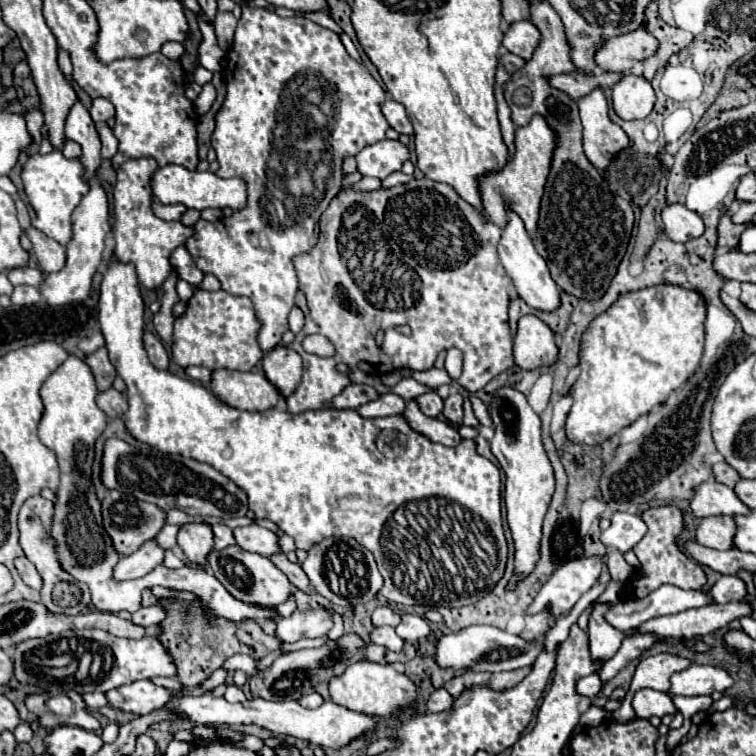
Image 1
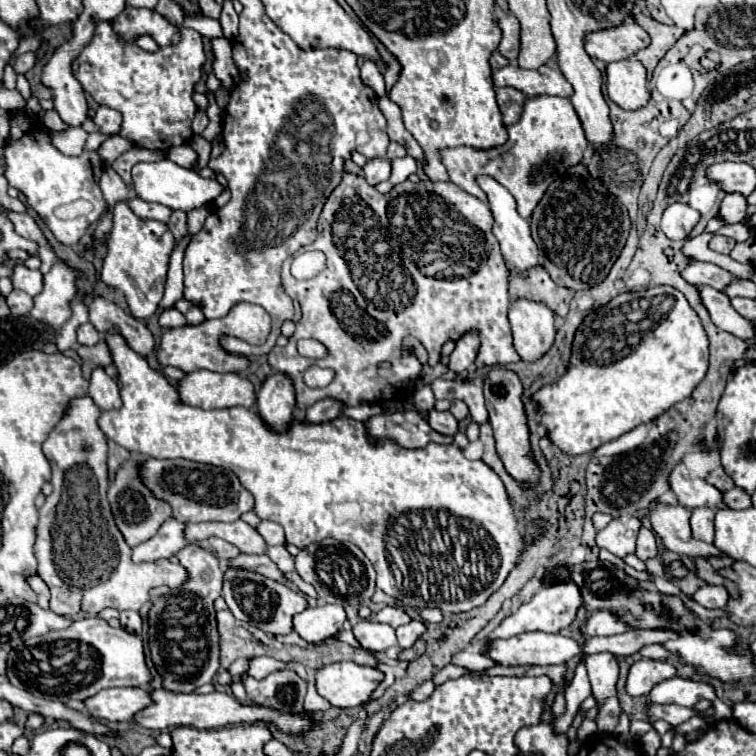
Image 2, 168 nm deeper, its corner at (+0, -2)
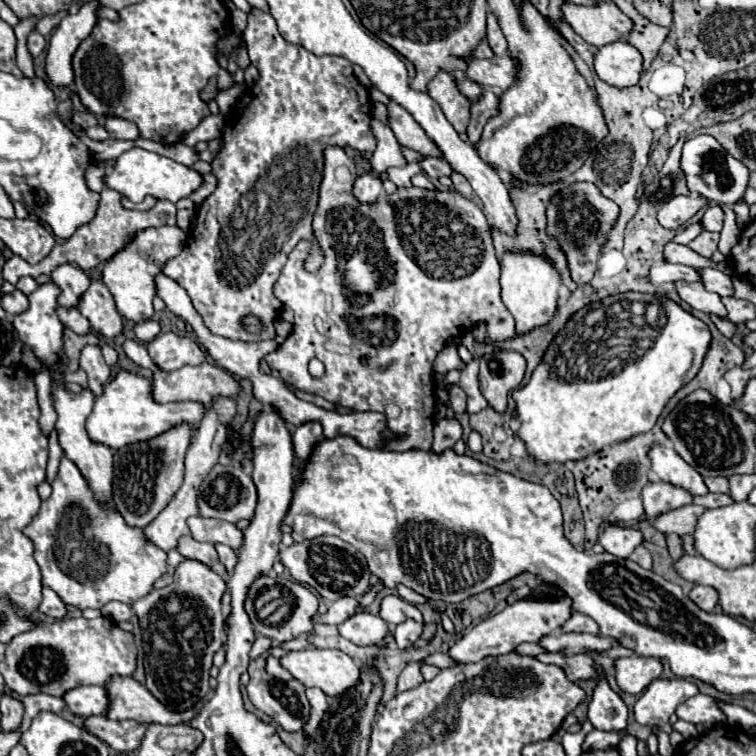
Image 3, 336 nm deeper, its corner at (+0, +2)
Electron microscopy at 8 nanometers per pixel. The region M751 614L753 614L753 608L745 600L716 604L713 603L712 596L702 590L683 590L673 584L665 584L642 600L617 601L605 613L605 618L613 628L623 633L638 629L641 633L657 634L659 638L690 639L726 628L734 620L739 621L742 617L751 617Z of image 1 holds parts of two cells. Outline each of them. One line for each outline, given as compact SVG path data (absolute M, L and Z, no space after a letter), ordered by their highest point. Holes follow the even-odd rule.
M673 584L660 586L638 601L617 601L605 618L613 628L625 633L631 629L638 629L644 622L652 618L684 612L688 608L699 608L713 604L710 594L702 590L683 590Z
M745 600L688 608L684 612L652 618L638 626L638 632L651 632L659 638L695 638L726 628L734 620L751 617L753 608Z

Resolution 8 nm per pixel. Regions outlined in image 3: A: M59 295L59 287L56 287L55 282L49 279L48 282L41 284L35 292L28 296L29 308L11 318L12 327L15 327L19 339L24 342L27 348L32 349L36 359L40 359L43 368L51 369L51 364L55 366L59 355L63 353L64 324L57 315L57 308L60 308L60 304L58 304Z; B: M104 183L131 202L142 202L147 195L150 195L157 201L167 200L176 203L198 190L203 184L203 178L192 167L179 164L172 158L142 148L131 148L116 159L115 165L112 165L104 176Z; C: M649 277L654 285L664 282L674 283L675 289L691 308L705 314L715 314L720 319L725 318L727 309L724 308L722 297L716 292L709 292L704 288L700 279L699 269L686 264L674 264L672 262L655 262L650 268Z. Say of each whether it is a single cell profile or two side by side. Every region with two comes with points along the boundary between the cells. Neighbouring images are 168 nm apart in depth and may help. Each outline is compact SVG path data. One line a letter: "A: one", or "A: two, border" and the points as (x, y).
A: one
B: one
C: two, border (700, 281), (680, 280), (673, 282)

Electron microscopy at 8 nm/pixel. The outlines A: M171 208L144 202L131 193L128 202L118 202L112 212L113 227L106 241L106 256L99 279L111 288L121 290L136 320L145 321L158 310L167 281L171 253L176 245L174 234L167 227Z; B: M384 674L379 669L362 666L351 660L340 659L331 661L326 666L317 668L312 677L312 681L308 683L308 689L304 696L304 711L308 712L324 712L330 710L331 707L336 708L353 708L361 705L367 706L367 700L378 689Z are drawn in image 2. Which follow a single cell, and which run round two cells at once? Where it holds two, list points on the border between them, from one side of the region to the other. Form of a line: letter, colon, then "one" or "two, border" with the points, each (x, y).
A: two, border (127, 202), (127, 206), (139, 217), (157, 219), (165, 223)
B: two, border (313, 681), (315, 689), (332, 706)

